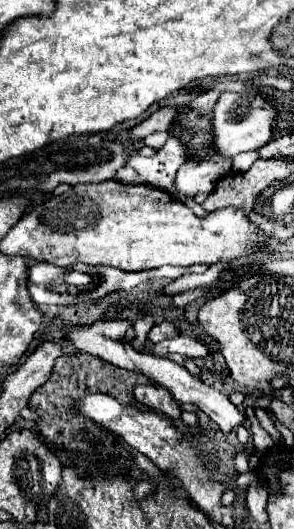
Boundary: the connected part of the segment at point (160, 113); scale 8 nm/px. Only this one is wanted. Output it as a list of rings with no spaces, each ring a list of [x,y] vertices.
[[[160,107],[158,111],[154,111],[148,119],[144,119],[142,123],[132,127],[132,135],[138,139],[144,139],[156,131],[168,131],[172,121],[176,119],[176,109],[172,107]]]

